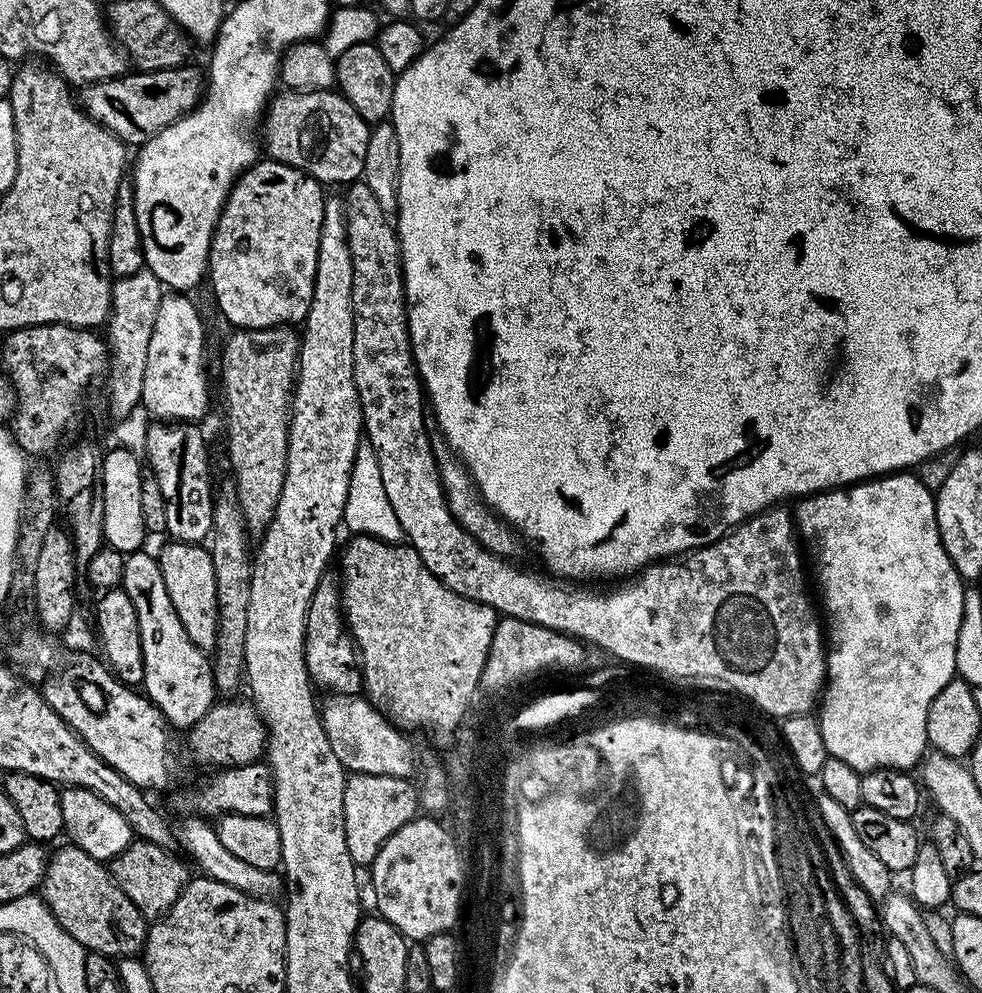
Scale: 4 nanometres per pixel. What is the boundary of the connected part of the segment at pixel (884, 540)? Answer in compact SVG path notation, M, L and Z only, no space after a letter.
M901 470L879 478L865 480L846 488L834 488L827 492L818 492L805 496L795 505L794 519L801 541L812 547L810 572L816 575L816 584L820 587L820 600L824 603L822 616L826 621L826 683L822 689L822 699L818 704L818 719L822 730L822 739L826 741L829 756L854 766L858 773L872 772L875 768L898 768L912 770L921 763L929 747L926 734L926 714L930 702L938 698L938 690L946 686L957 675L956 647L958 630L962 626L962 606L966 591L965 581L960 579L952 560L942 546L942 538L936 521L936 497L911 471Z

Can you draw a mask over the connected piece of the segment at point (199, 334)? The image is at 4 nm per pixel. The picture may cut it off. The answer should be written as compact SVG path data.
M165 291L162 302L158 306L158 318L154 318L154 334L150 334L150 347L146 350L146 374L142 378L142 398L140 399L143 411L148 411L152 418L160 422L200 422L208 412L208 372L204 369L204 320L196 309L191 295L182 292Z

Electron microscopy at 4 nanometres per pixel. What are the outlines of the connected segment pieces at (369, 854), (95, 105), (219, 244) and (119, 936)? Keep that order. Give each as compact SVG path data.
M352 774L346 779L342 798L342 814L346 822L346 846L357 866L371 866L380 848L402 826L417 819L421 811L417 785L403 776Z
M181 66L157 72L136 70L133 76L125 74L114 80L103 80L100 84L89 84L83 89L83 111L124 141L125 145L145 144L154 134L187 116L200 103L206 91L206 80L201 69L199 72L192 67Z
M271 158L257 159L256 163L253 164L251 168L247 168L242 175L237 176L236 183L233 184L231 190L228 191L228 198L224 201L224 208L220 211L220 217L216 223L216 229L212 231L212 245L208 251L208 270L206 273L207 279L209 281L212 279L212 292L216 295L216 304L220 307L221 314L233 324L231 326L233 329L239 330L241 328L279 328L281 326L296 326L308 317L310 302L314 298L314 278L316 277L316 271L318 270L318 238L322 234L322 214L324 213L325 199L326 192L319 180L315 180L312 176L306 175L302 170L290 167L289 164L279 164L279 162Z
M71 842L65 845L48 857L46 874L38 889L40 899L52 911L63 932L88 952L113 958L139 957L144 951L149 925L138 906L122 894L112 881L111 871L101 861L90 858L86 850Z

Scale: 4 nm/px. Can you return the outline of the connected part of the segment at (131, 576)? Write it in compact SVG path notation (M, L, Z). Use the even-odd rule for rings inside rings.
M141 550L125 555L122 587L126 594L130 594L130 602L134 602L134 610L138 613L144 659L143 691L173 729L193 728L198 718L212 708L218 696L211 659L194 646L190 634L186 634L182 622L178 622L170 594L166 594L160 561L153 553L151 556L148 550Z

